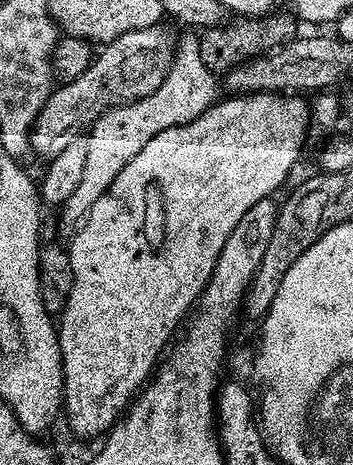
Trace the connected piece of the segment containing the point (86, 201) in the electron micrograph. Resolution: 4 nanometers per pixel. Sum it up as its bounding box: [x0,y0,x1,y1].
[57,36,219,242]

